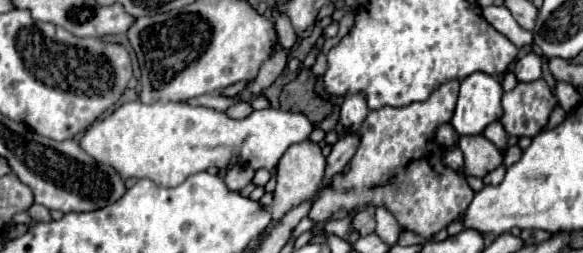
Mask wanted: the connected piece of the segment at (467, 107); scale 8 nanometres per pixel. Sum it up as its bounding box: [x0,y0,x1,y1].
[451,72,503,136]

